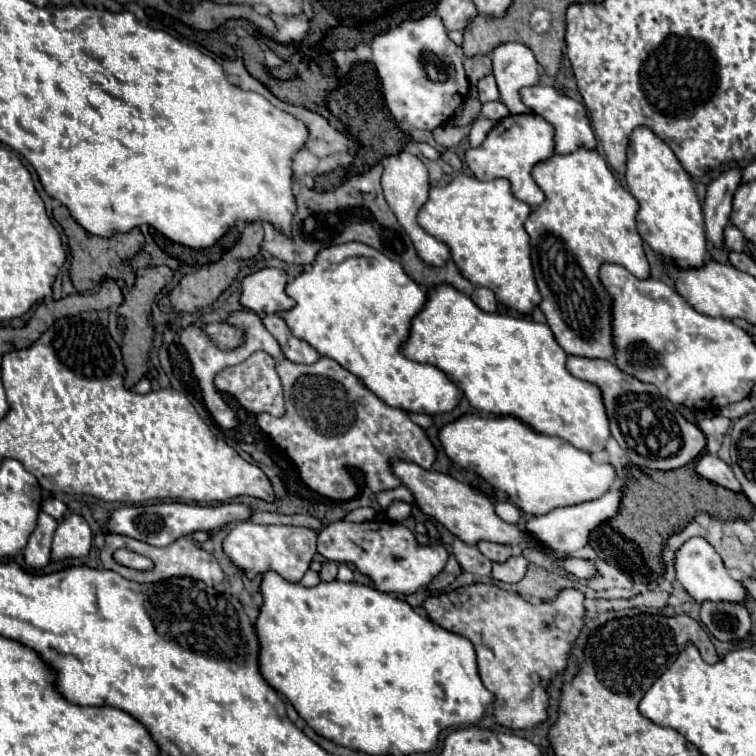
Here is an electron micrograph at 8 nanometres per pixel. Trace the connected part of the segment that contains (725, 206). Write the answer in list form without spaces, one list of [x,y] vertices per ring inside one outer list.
[[[731,168],[723,172],[719,178],[715,178],[711,184],[707,184],[707,196],[703,202],[703,214],[705,214],[705,232],[710,247],[722,248],[723,228],[729,222],[731,214],[731,200],[733,192],[741,182],[741,168]]]

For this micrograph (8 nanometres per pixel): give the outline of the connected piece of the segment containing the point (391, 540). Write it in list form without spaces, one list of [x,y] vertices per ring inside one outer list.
[[[369,520],[361,524],[333,522],[321,530],[317,552],[327,560],[353,564],[361,574],[375,582],[379,592],[389,594],[413,594],[427,586],[445,568],[449,558],[443,546],[419,546],[411,530],[399,528],[399,524],[391,520]]]

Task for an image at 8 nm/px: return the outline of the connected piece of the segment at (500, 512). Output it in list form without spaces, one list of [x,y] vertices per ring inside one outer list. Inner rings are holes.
[[[499,502],[499,504],[495,504],[495,514],[497,514],[501,520],[509,522],[509,524],[517,524],[517,522],[521,520],[521,512],[519,512],[513,504],[509,504],[509,502]]]

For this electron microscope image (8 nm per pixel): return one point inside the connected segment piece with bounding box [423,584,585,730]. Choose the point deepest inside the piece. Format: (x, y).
(510, 634)

